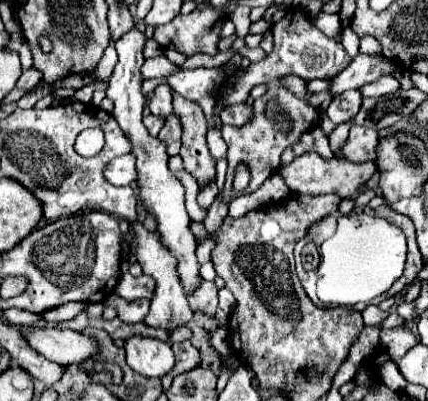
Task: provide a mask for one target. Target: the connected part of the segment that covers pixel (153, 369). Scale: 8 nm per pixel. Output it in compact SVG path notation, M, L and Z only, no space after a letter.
M135 335L125 339L123 347L127 351L129 367L145 377L163 377L175 365L171 345L161 339Z

